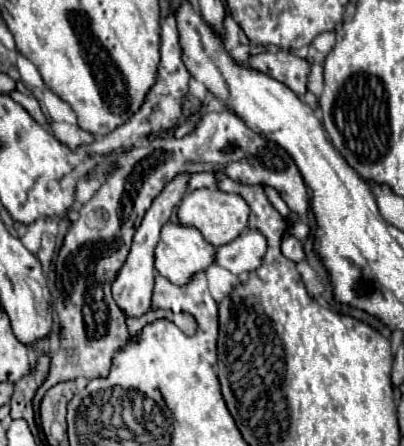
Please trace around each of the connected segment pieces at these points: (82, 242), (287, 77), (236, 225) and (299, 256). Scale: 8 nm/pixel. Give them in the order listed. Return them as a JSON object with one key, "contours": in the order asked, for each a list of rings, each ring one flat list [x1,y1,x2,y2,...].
{"contours":[[[226,110,224,114,212,112,212,114,202,114,196,126,182,138,174,136,162,136,154,138,148,144,140,146,136,144,132,150,118,154,118,158,112,164,112,170,106,176,106,182,96,190,96,194,82,206,78,212,78,220,70,224,64,242,58,250,56,258,56,288,58,288,58,298,54,302,56,314,58,314,58,348,52,356,50,364,50,374,46,382,38,388,34,396,34,408,38,410,38,404,46,390,50,390,54,384,64,382,64,380,74,380,78,376,84,378,104,378,108,376,108,368,112,364,112,356,116,350,124,346,124,340,128,340,128,328,124,322,124,314,118,308,118,304,112,300,110,294,110,284,116,278,116,272,120,270,120,264,124,264,128,256,128,248,132,246,132,232,136,230,136,224,144,218,144,212,150,208,152,200,162,192,164,184,172,180,172,176,180,172,224,172,230,176,234,182,240,184,266,184,272,186,282,200,288,204,288,208,298,214,300,218,308,216,308,188,304,184,304,178,294,164,294,160,284,152,278,144,272,144,252,132,234,112]],[[286,50,254,54,250,56,250,68,284,82,296,94,306,94,306,78,310,64,298,56,286,54]],[[200,188,186,194,178,206,178,222,182,226,194,226,202,232,204,240,212,246,222,246,240,236,240,232,248,226,250,208,238,194,228,194,218,188]],[[292,234,284,236,284,238,282,238,282,254,284,254,286,258,290,258,292,262,302,262,302,260,304,260,302,242,296,240]]]}

